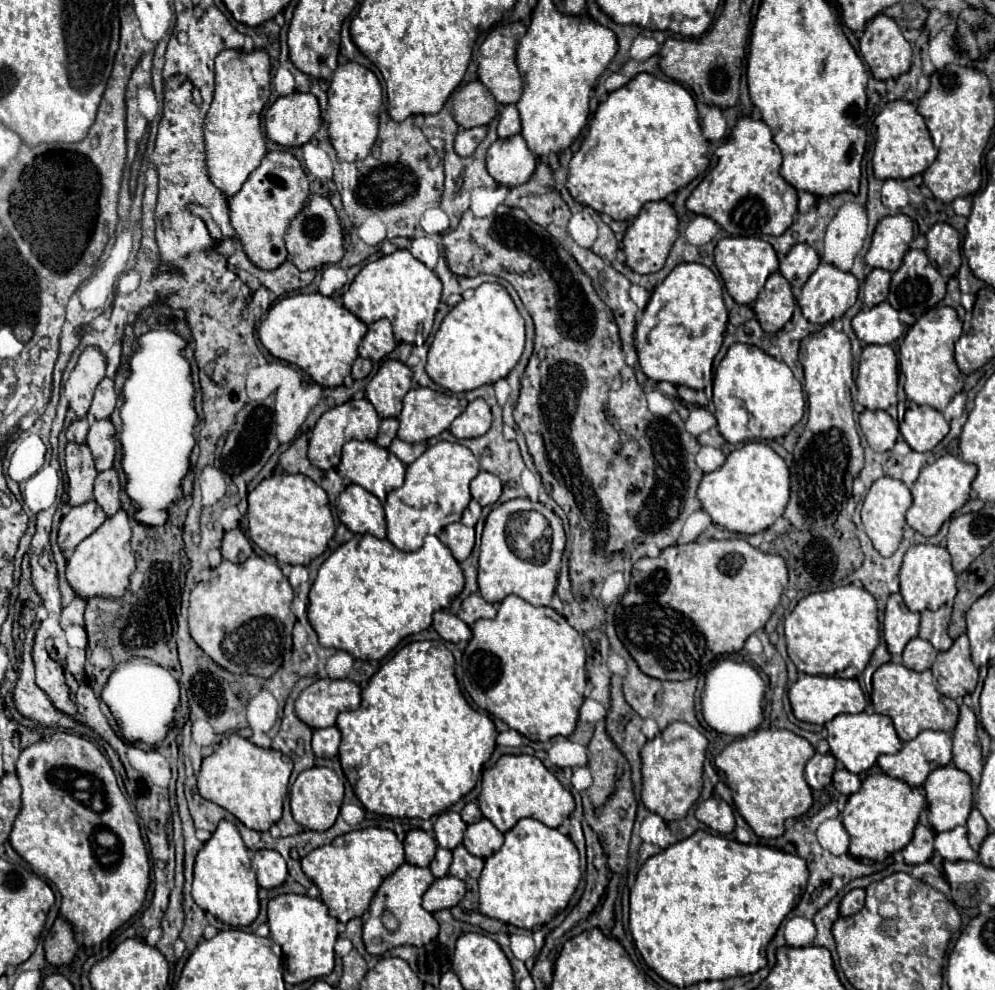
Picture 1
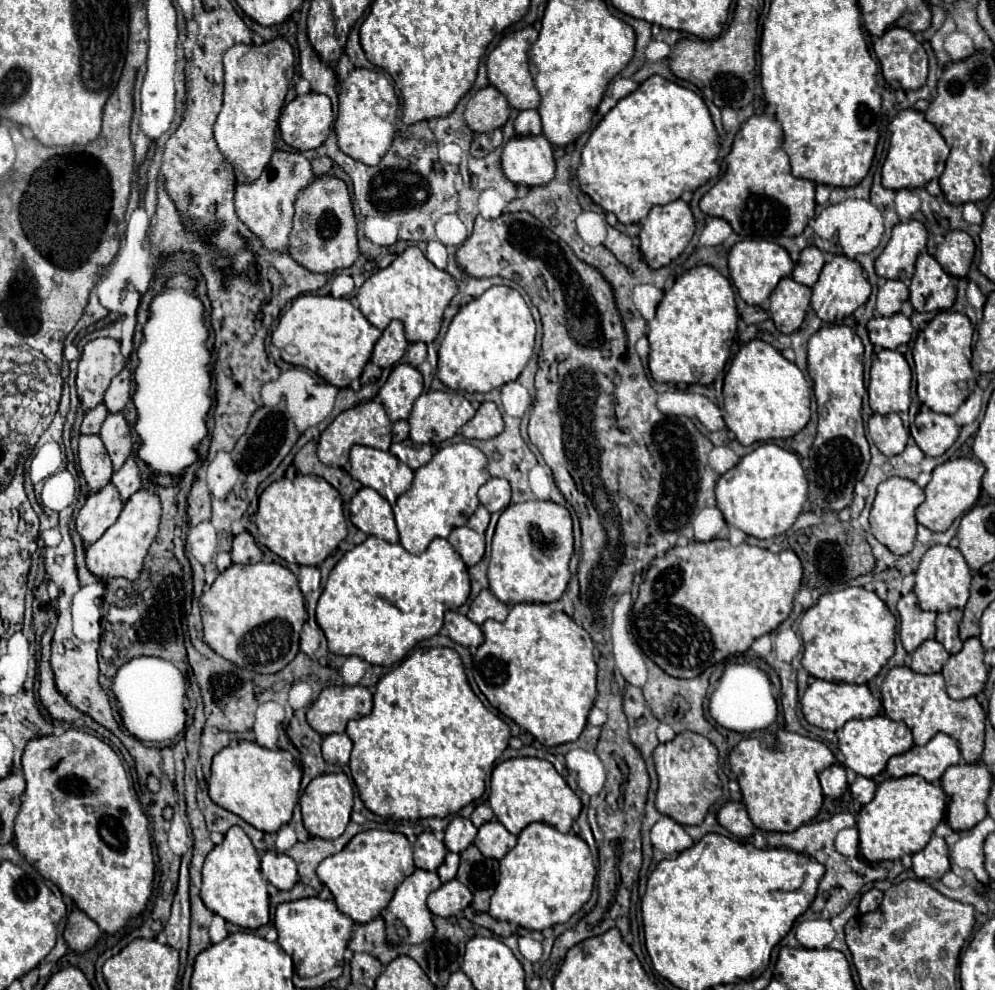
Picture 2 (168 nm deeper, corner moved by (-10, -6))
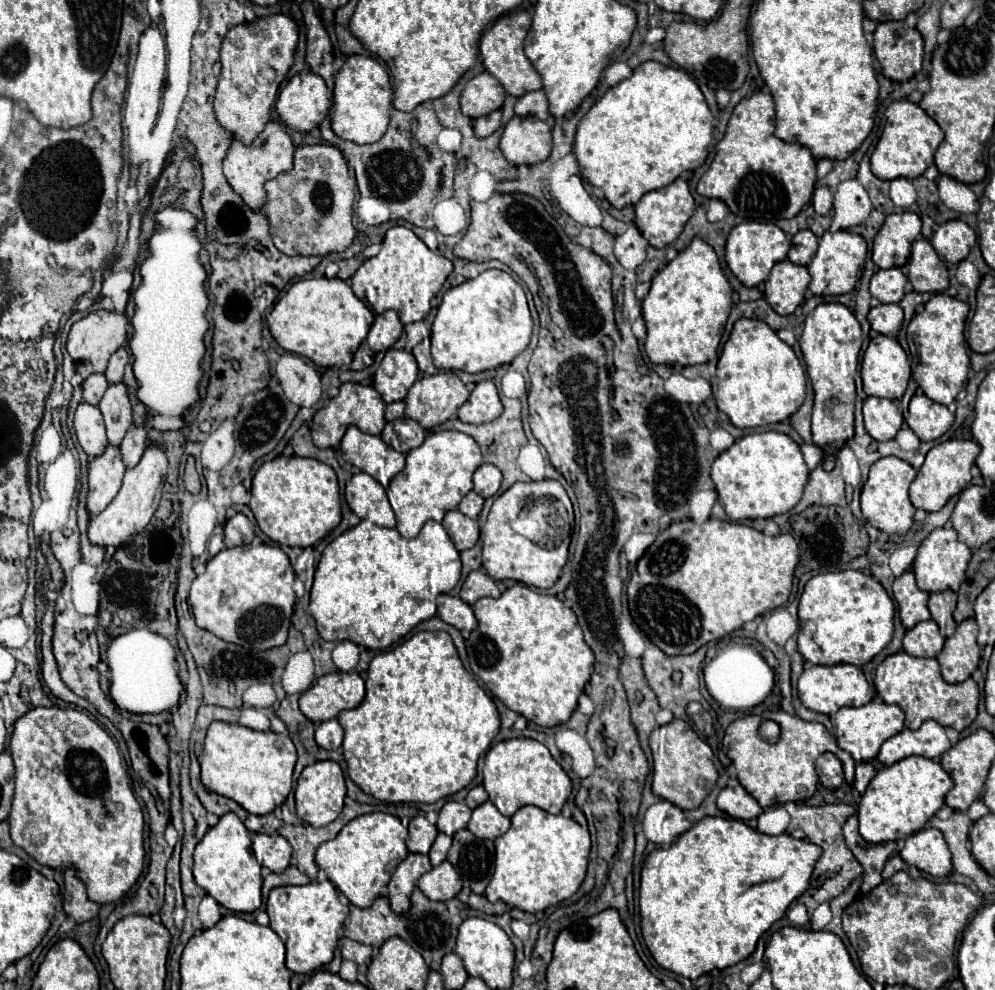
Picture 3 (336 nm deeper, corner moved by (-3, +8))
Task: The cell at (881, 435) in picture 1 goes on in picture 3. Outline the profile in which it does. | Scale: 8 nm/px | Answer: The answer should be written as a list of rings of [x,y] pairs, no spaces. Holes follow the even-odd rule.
[[[867,398],[863,402],[863,416],[865,416],[865,430],[875,440],[891,440],[895,438],[903,424],[901,410],[885,398]]]

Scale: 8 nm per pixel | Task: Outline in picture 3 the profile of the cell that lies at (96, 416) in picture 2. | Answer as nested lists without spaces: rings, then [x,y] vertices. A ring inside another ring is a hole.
[[[91,374],[85,382],[83,382],[83,402],[89,404],[99,404],[103,392],[107,390],[109,382],[105,378],[105,374]]]

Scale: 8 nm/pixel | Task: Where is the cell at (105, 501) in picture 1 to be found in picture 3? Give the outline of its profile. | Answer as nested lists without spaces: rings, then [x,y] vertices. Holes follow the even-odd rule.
[[[131,426],[119,448],[121,448],[121,454],[123,454],[125,466],[133,468],[141,460],[143,452],[147,448],[147,430],[143,426]]]

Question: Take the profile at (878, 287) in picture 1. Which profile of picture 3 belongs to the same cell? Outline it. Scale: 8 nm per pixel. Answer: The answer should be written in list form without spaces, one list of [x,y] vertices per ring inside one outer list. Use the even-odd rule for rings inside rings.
[[[889,268],[873,274],[869,292],[879,302],[901,302],[905,286],[907,286],[907,276],[901,272],[901,268]]]

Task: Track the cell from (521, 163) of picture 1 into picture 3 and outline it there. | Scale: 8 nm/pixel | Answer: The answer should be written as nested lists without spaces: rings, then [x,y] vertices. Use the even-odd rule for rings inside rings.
[[[513,116],[501,136],[501,152],[515,166],[543,162],[551,148],[551,128],[535,116]]]

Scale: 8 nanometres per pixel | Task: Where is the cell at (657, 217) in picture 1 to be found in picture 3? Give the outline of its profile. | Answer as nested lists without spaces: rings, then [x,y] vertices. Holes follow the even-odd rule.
[[[683,178],[673,180],[671,184],[647,192],[637,204],[635,204],[635,224],[641,230],[641,234],[647,238],[647,242],[655,248],[665,248],[677,240],[681,234],[685,222],[691,218],[695,210],[695,200],[689,192],[689,186]]]

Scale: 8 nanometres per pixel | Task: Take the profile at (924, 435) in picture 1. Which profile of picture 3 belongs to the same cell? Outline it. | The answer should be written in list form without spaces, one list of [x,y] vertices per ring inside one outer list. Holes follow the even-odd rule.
[[[917,392],[909,402],[909,416],[905,421],[921,442],[931,442],[941,438],[954,420],[954,413],[949,412],[947,406],[933,402],[923,392]]]

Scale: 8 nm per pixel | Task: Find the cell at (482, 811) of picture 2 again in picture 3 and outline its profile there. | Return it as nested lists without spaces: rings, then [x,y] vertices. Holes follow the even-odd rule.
[[[475,786],[475,788],[471,788],[469,794],[467,794],[467,798],[465,798],[465,802],[467,802],[467,806],[469,806],[471,810],[477,808],[479,804],[487,802],[487,792],[485,792],[485,788],[483,788],[483,786]]]

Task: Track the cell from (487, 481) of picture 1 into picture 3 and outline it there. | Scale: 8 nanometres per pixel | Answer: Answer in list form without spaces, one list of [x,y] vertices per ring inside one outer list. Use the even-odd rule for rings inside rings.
[[[481,464],[477,468],[477,472],[473,474],[473,484],[475,484],[475,492],[483,498],[495,496],[499,486],[501,486],[501,470],[493,464]]]

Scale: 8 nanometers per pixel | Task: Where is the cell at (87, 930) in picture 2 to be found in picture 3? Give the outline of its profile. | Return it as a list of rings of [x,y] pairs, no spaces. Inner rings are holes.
[[[65,868],[63,872],[65,878],[65,898],[63,898],[63,908],[69,916],[73,916],[77,922],[85,922],[97,916],[99,904],[87,898],[87,888],[83,880],[77,876],[75,868]]]

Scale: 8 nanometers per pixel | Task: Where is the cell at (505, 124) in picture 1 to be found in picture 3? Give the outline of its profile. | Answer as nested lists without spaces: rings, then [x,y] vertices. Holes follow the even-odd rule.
[[[537,90],[537,92],[529,92],[521,96],[517,100],[515,114],[517,116],[537,116],[539,120],[549,120],[551,112],[549,112],[549,102],[547,102],[545,92]]]

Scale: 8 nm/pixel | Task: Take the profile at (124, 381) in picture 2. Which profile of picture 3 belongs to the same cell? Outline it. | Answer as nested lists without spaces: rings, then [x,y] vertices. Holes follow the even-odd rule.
[[[119,348],[111,358],[109,358],[109,366],[105,370],[105,376],[111,384],[117,384],[123,380],[123,372],[125,372],[125,366],[129,362],[129,354],[125,348]]]

